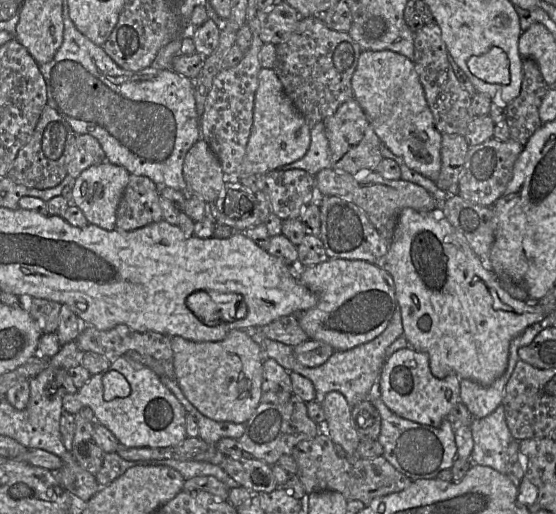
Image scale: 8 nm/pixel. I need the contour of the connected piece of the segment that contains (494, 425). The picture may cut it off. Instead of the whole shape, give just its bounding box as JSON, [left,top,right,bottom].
[469,404,514,474]

